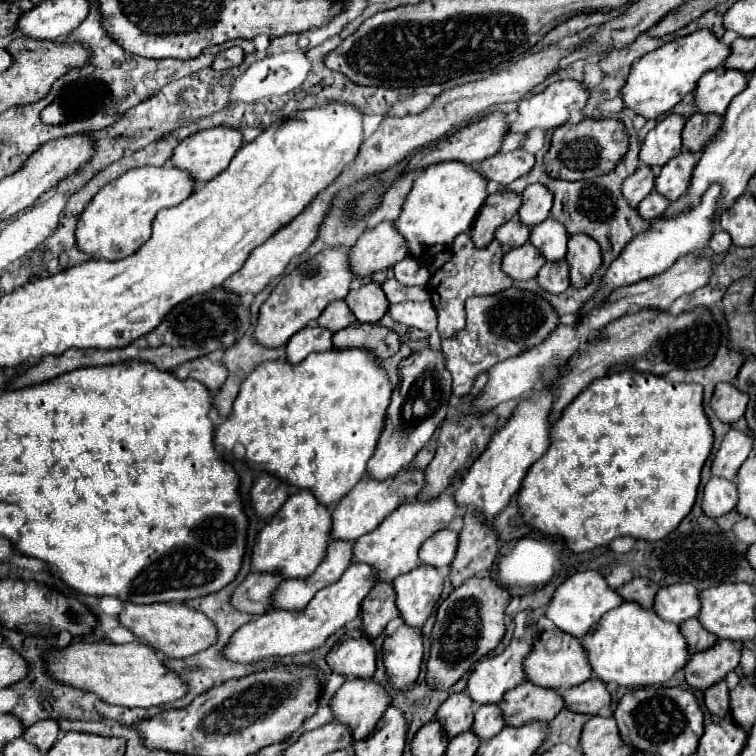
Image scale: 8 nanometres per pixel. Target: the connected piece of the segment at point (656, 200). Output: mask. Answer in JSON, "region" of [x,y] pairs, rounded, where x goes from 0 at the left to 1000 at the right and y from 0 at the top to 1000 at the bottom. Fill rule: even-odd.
{"region":[[[862,253],[847,271],[844,271],[844,282],[852,284],[852,290],[857,292],[865,292],[868,287],[873,287],[881,274],[886,271],[886,266],[881,261],[876,261],[870,253]]]}

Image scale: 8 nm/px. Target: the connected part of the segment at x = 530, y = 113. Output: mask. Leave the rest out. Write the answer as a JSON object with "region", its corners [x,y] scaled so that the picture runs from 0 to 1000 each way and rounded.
{"region":[[[743,104],[728,110],[717,123],[688,134],[685,157],[675,165],[675,176],[698,176],[709,168],[735,171],[749,165],[759,147],[770,147],[778,136],[780,118],[770,107]]]}

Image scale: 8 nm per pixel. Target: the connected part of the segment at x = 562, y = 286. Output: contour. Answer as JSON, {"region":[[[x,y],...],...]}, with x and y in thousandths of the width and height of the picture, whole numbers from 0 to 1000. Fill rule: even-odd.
{"region":[[[741,343],[741,345],[725,345],[714,361],[712,361],[712,374],[720,385],[725,388],[743,388],[751,382],[754,377],[754,353],[749,348],[749,343]]]}

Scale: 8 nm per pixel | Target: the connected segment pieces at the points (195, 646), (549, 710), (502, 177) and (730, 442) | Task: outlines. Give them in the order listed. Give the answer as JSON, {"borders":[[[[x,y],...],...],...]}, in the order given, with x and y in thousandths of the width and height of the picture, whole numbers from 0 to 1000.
{"borders":[[[[164,798],[159,811],[159,824],[180,837],[185,848],[198,851],[206,861],[228,872],[246,872],[267,858],[275,858],[286,851],[286,829],[267,808],[259,808],[243,798],[204,798],[204,800],[180,800]]],[[[688,903],[685,909],[669,914],[661,930],[669,959],[688,962],[701,954],[730,954],[746,935],[738,914],[722,914],[720,909],[706,909],[704,903]]],[[[683,197],[675,202],[656,202],[635,216],[635,226],[646,239],[656,239],[661,245],[675,245],[680,237],[696,231],[706,221],[709,210],[704,202],[693,197]]],[[[966,567],[960,573],[950,599],[947,599],[947,607],[944,607],[944,615],[942,615],[942,628],[971,636],[974,628],[976,628],[976,620],[989,607],[995,589],[997,589],[997,583],[989,573]]]]}

